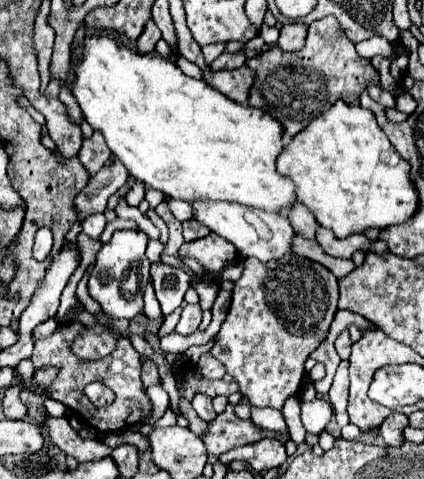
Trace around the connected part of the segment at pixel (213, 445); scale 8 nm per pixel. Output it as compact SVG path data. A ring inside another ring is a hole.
M228 404L226 410L222 414L216 416L214 422L208 424L208 434L202 436L208 454L210 456L220 456L226 450L232 450L236 446L244 446L244 444L254 444L262 438L278 438L282 444L288 442L288 436L282 432L274 432L274 430L264 430L258 428L252 420L242 420L234 414L234 406Z

